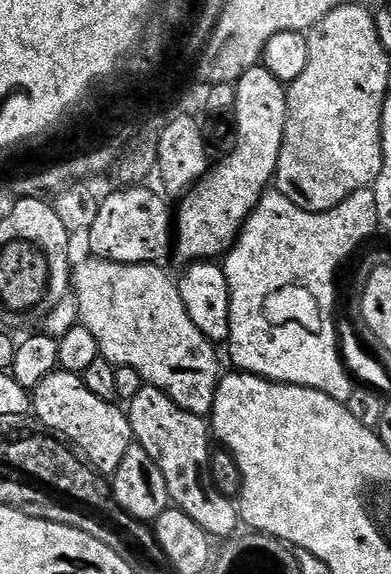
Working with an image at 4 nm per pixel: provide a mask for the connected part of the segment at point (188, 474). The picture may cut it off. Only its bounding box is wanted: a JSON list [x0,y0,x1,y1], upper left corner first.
[127,385,241,540]

